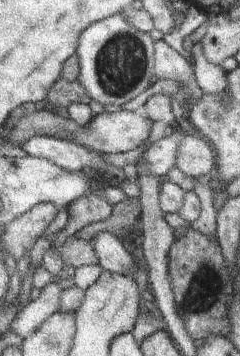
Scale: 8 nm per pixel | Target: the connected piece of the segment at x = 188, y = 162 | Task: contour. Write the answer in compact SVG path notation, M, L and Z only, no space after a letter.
M187 131L184 140L180 140L176 167L194 179L210 174L214 164L216 165L216 155L210 144L196 131Z

